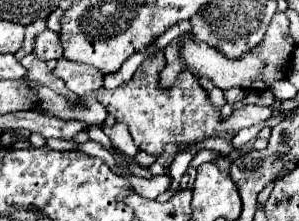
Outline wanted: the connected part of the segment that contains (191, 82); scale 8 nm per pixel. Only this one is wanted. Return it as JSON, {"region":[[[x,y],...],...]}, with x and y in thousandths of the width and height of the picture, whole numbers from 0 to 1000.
{"region":[[[545,235],[505,244],[445,335],[445,353],[405,380],[385,407],[331,407],[324,452],[391,534],[391,552],[418,552],[465,679],[485,679],[505,706],[538,706],[559,652],[592,652],[612,679],[645,670],[659,643],[692,633],[699,615],[759,597],[786,615],[806,579],[846,570],[913,525],[900,480],[819,480],[786,498],[766,534],[739,534],[739,498],[706,471],[699,425],[659,380],[659,353],[632,326],[605,326],[572,398],[532,407],[532,326],[552,299]]]}

